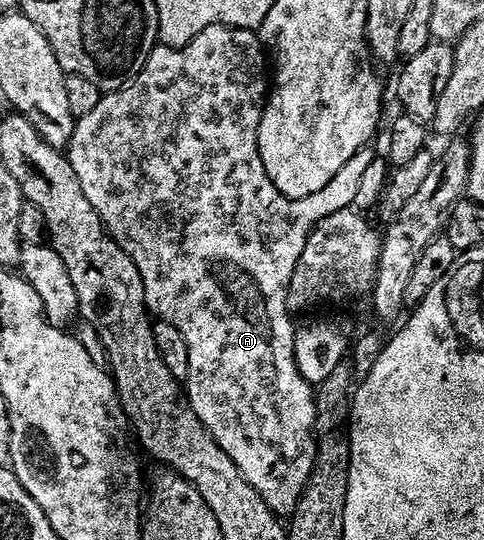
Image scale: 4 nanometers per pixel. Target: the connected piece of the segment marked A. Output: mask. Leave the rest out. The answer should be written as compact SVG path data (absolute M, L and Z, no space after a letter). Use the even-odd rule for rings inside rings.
M214 22L203 31L197 32L196 36L183 46L155 45L144 68L140 68L140 72L131 82L121 86L119 90L103 93L96 108L92 108L88 116L75 121L68 157L72 164L72 172L76 172L76 180L80 180L84 196L88 196L88 204L92 204L92 208L96 208L96 212L102 218L106 233L136 264L140 280L144 284L147 311L155 315L158 313L157 317L161 321L175 326L180 336L184 336L184 344L188 344L188 372L184 379L184 389L190 400L190 407L208 428L216 444L220 444L220 448L228 452L232 464L236 464L236 468L242 474L242 479L262 497L264 504L268 504L273 514L286 516L296 509L297 502L309 482L314 457L317 454L314 431L314 418L317 416L314 407L316 390L311 383L304 380L304 376L300 376L296 368L295 323L290 322L291 315L286 306L286 290L289 288L289 281L292 280L293 268L296 267L296 262L304 250L306 238L313 232L314 226L330 213L340 212L353 203L356 187L360 185L360 175L364 172L364 168L368 168L368 164L376 154L375 151L370 151L370 148L360 149L318 192L298 199L284 196L278 191L276 184L268 180L268 172L264 172L264 160L260 160L258 151L258 129L267 97L268 54L262 45L261 37L254 30L224 26Z

